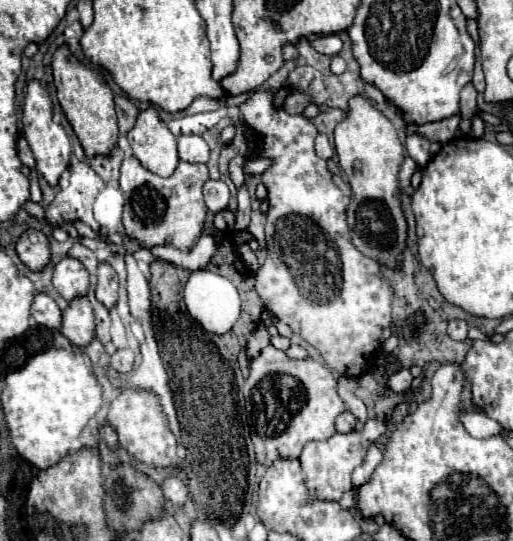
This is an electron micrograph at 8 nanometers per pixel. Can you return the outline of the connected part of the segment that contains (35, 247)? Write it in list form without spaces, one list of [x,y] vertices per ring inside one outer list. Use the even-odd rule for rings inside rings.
[[[28,228],[16,242],[16,254],[28,270],[34,272],[44,270],[52,258],[48,236],[42,230]]]

